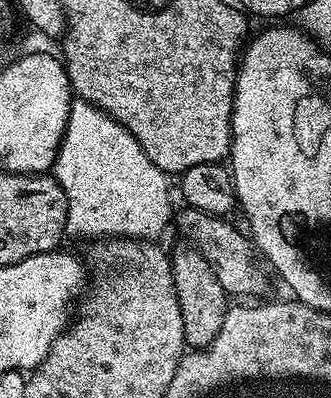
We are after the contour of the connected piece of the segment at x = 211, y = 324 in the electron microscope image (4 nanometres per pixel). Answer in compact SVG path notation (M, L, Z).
M191 245L179 246L170 251L172 284L176 290L178 305L182 313L185 344L189 348L199 349L207 347L210 341L214 341L228 312L230 297L222 289L214 269L210 269L210 261L206 261L202 253L198 253L198 249Z

